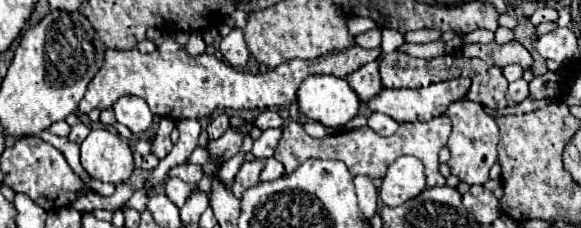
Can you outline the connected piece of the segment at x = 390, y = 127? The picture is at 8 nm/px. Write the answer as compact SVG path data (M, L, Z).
M373 113L373 115L369 117L369 127L371 127L375 133L387 137L387 135L393 135L393 133L399 129L399 123L397 123L395 119L391 119L389 115Z

